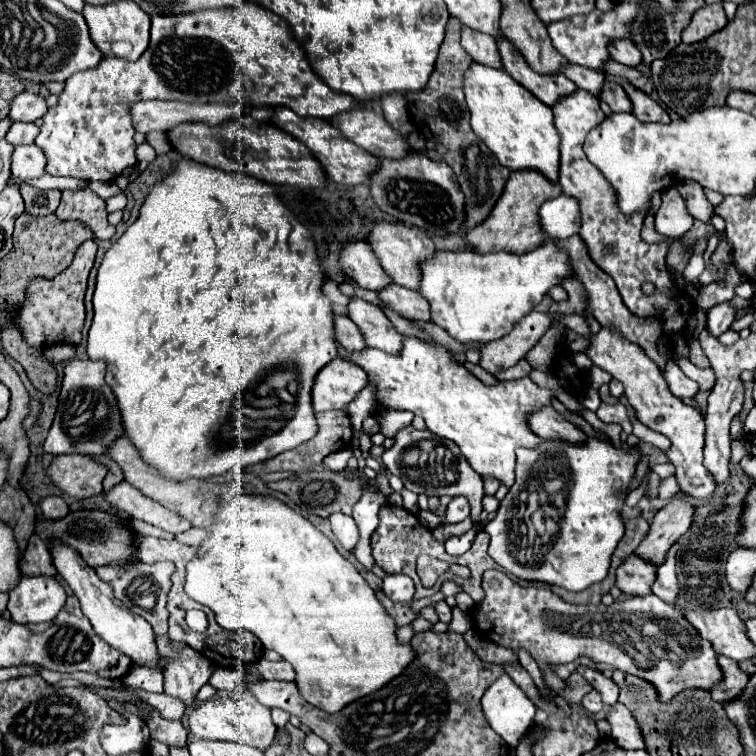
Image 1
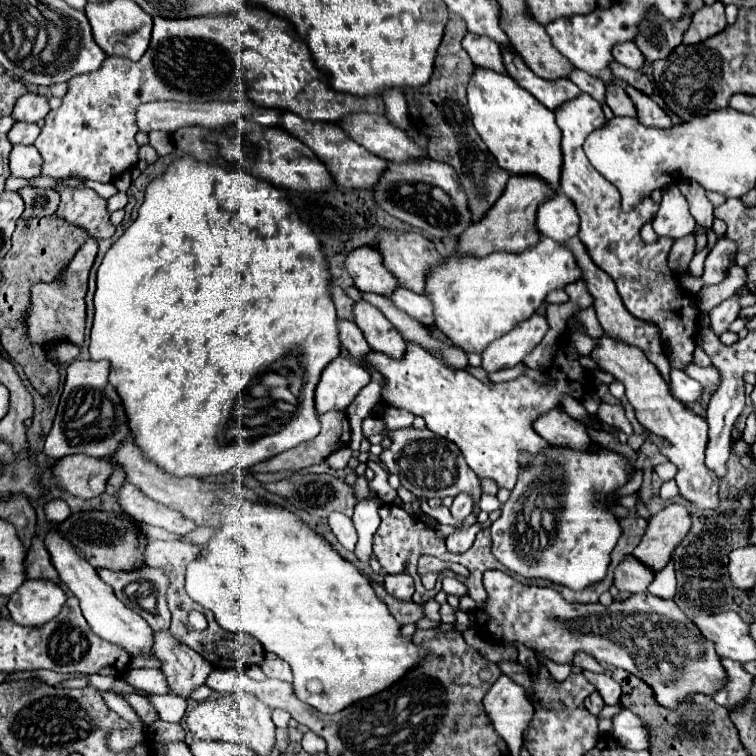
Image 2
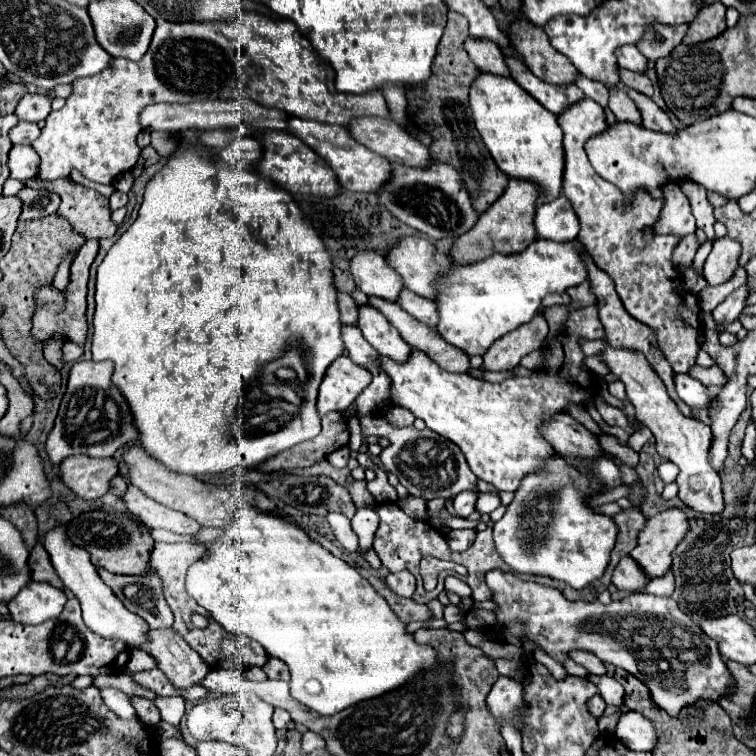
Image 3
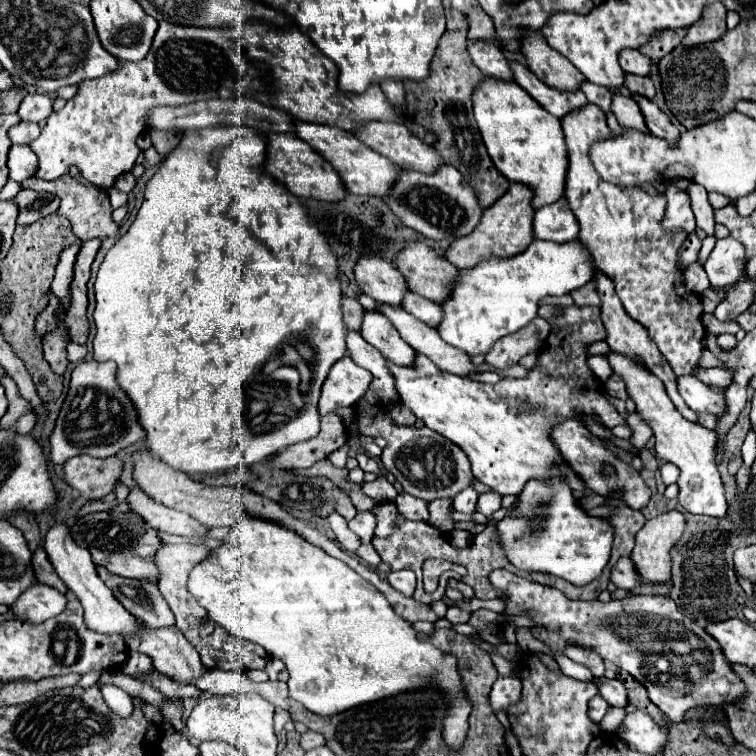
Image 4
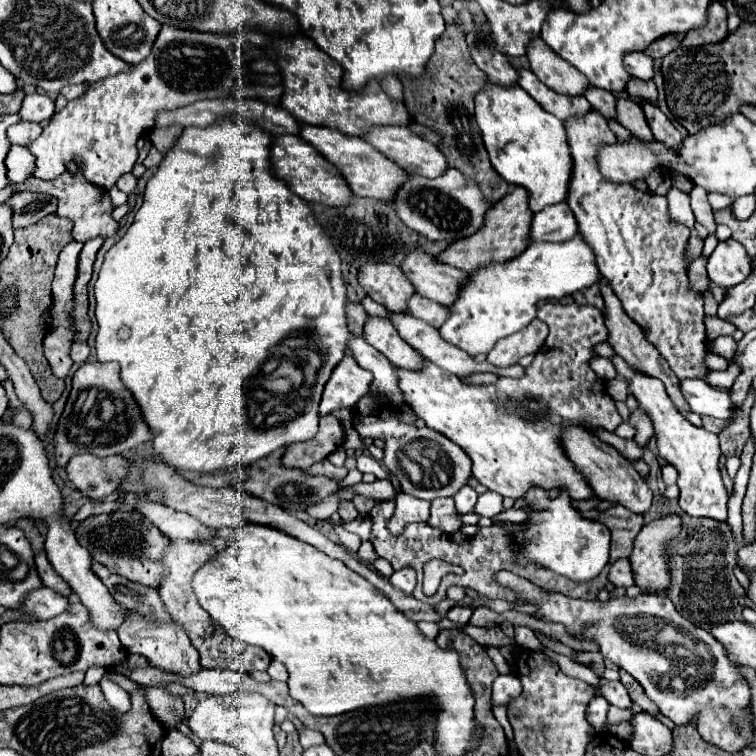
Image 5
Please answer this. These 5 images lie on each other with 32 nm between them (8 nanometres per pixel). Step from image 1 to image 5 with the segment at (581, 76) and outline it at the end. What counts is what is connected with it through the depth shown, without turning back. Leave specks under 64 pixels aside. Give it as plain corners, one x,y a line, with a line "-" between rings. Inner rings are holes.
590,86
586,90
586,98
588,102
598,108
600,114
604,114
606,118
616,118
616,112
614,112
614,94
604,90
604,88
596,88
596,86

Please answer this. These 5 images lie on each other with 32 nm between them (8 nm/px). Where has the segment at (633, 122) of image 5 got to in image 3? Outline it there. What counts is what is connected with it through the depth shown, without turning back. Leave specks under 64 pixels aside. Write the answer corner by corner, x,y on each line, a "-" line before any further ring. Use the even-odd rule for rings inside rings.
618,86
610,88
610,98
608,98
608,108
614,112
618,120
632,120
634,124
640,124
640,112
636,104
626,96
626,92

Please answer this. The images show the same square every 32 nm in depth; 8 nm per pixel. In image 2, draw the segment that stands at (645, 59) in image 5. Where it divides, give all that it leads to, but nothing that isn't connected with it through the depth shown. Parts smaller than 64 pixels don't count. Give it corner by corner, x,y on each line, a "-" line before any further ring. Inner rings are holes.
622,42
622,44
616,44
612,48
612,54
614,54
614,60
632,68
632,70
638,70
642,64
644,64
644,56
640,54
640,50
636,48
634,42

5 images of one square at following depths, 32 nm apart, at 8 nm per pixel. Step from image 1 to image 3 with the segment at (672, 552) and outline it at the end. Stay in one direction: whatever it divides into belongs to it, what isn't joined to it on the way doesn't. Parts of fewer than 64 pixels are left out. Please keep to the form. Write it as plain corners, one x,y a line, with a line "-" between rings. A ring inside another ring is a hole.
668,570
666,574
654,578
646,588
639,591
658,594
658,596
672,596
672,592
674,592
674,574
672,574
672,570

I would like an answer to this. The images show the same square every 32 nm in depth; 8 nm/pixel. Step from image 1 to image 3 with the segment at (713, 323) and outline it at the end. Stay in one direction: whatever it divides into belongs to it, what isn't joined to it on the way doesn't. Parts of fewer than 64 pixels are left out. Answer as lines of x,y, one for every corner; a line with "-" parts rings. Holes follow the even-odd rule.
740,286
736,292
732,292
722,304
718,304
712,310
712,318
718,326
718,332
722,332
730,322
738,320
742,308
744,308
744,300
748,296
748,286

